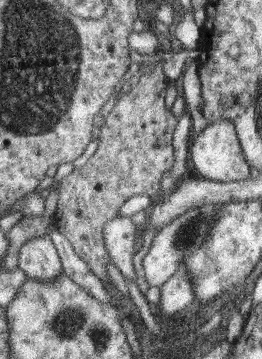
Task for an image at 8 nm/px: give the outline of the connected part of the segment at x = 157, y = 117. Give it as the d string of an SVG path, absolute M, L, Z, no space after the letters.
M162 65L156 66L156 70L150 73L137 75L131 82L131 89L128 93L118 93L114 107L107 113L103 124L96 132L97 148L93 155L80 168L74 168L73 171L64 176L60 185L62 190L59 192L56 211L54 213L55 225L60 232L70 240L76 253L90 265L93 272L104 283L112 283L108 276L108 263L114 263L110 260L110 253L106 247L104 239L104 226L120 217L118 211L120 207L134 195L151 196L160 191L160 179L164 173L169 172L174 165L174 147L172 147L172 137L174 129L178 125L178 117L174 116L170 109L164 105L166 89L168 89L170 80L164 73Z

